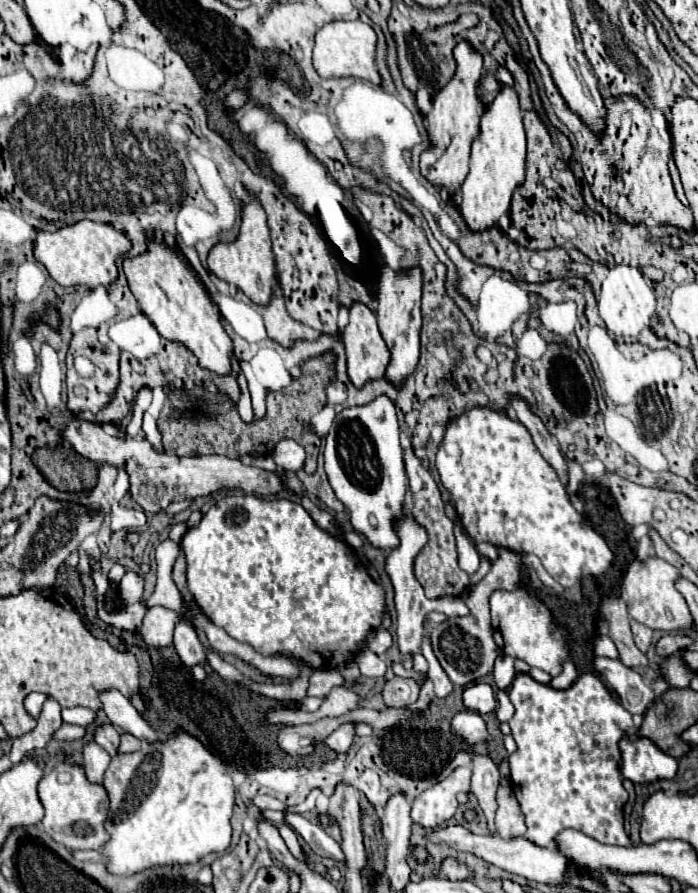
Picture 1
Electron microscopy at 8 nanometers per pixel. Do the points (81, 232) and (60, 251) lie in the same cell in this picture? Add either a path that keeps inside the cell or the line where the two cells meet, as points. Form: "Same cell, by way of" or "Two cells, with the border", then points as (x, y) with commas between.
Same cell, by way of (73, 245)

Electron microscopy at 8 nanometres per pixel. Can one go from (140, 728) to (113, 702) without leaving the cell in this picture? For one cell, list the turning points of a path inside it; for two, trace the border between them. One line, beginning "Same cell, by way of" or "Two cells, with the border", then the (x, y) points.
Same cell, by way of (127, 713)

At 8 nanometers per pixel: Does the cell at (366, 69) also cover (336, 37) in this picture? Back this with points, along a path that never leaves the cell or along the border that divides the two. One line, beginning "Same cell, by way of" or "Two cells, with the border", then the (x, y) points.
Same cell, by way of (345, 59)

